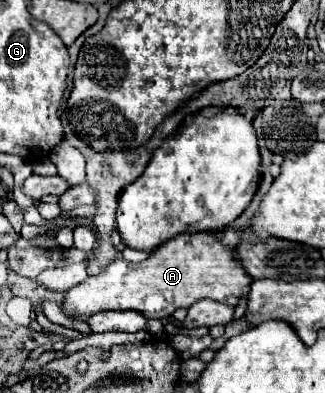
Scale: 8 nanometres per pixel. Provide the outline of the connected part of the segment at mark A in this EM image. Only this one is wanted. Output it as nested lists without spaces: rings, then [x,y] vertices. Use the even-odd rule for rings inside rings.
[[[193,233],[177,235],[159,245],[145,261],[131,263],[115,259],[101,269],[99,275],[89,275],[83,283],[67,289],[59,309],[77,321],[87,321],[99,311],[141,311],[149,319],[171,317],[177,307],[191,307],[199,299],[215,299],[227,305],[237,305],[239,297],[249,291],[251,277],[235,263],[233,251],[221,245],[219,235]]]

